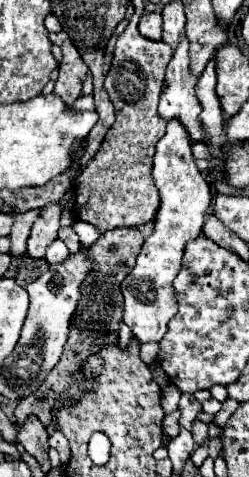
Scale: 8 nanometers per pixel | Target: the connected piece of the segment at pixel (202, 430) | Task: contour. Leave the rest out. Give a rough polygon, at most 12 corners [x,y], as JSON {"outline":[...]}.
{"outline":[[196,420],[192,424],[192,436],[196,444],[208,440],[208,426]]}

